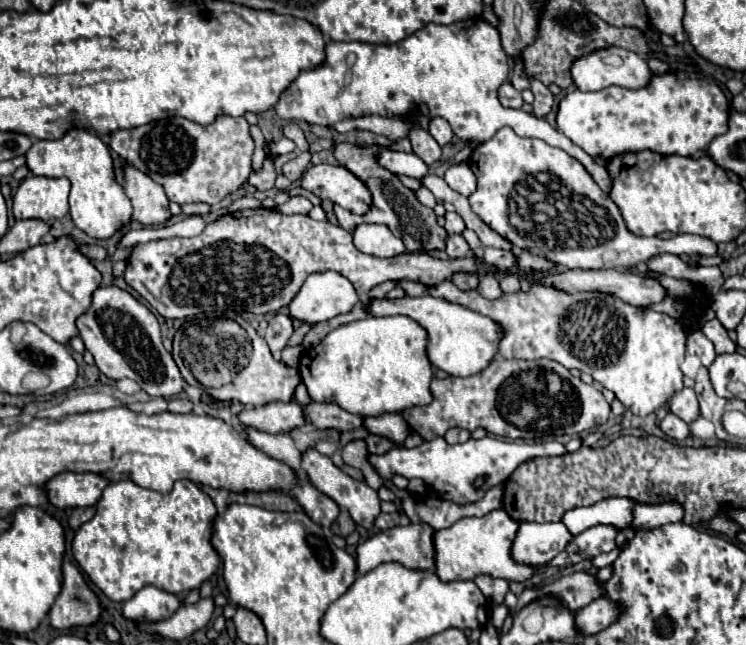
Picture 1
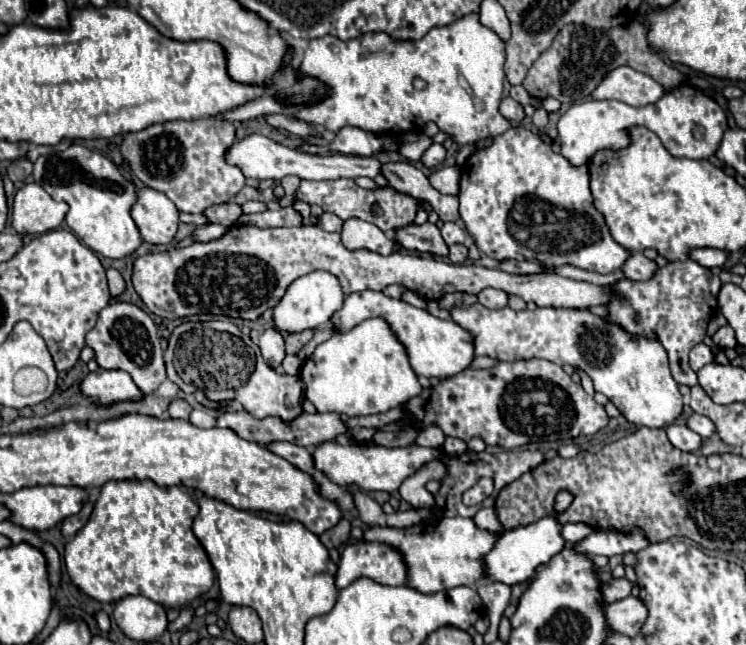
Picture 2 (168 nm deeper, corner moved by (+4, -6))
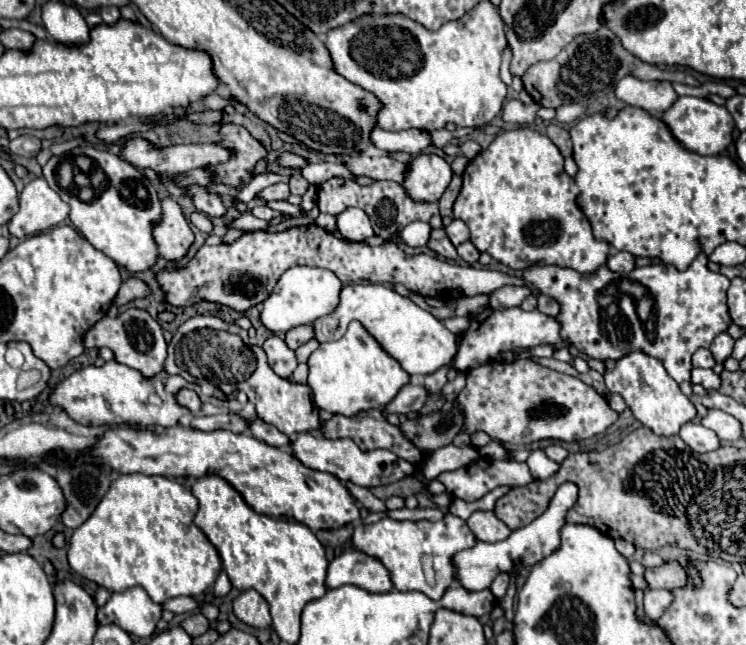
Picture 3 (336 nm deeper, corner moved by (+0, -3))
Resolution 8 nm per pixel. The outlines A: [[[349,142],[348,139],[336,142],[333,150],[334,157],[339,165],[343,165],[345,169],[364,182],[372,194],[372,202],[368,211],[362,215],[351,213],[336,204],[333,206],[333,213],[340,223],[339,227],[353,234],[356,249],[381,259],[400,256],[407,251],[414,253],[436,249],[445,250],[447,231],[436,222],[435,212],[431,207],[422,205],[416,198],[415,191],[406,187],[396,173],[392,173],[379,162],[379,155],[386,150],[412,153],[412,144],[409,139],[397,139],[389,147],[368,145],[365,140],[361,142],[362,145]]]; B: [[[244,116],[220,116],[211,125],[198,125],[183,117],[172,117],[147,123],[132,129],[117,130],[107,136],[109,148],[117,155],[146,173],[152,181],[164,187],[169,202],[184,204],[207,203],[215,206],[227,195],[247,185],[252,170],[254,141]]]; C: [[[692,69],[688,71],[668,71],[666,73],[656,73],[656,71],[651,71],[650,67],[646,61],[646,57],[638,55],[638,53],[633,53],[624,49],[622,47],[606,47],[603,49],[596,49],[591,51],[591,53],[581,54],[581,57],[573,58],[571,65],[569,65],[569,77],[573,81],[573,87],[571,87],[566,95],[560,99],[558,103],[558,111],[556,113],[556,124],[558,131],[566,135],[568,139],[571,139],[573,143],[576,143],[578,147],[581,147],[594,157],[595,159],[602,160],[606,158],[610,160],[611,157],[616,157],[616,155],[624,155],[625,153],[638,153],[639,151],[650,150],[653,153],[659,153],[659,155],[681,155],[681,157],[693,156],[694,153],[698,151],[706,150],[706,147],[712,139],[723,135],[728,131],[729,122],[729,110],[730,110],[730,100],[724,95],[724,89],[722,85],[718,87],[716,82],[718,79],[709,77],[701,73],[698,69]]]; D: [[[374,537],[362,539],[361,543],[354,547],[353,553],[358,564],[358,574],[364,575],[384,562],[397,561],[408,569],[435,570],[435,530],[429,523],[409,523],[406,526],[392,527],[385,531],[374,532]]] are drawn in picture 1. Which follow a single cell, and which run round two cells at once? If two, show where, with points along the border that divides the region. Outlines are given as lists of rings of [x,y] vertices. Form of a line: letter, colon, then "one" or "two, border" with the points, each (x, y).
A: two, border (353, 233), (363, 222), (384, 224), (400, 239), (407, 250)
B: one
C: two, border (651, 71), (647, 83), (639, 88), (611, 85), (593, 91), (585, 91), (573, 87)
D: one

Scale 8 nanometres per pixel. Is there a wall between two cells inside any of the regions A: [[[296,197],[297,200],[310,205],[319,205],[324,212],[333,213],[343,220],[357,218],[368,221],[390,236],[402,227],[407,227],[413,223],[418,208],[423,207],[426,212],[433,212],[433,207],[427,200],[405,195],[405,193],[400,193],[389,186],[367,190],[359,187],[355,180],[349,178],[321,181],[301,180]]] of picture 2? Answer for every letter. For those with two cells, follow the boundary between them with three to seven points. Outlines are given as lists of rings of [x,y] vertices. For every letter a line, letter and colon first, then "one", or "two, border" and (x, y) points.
A: one

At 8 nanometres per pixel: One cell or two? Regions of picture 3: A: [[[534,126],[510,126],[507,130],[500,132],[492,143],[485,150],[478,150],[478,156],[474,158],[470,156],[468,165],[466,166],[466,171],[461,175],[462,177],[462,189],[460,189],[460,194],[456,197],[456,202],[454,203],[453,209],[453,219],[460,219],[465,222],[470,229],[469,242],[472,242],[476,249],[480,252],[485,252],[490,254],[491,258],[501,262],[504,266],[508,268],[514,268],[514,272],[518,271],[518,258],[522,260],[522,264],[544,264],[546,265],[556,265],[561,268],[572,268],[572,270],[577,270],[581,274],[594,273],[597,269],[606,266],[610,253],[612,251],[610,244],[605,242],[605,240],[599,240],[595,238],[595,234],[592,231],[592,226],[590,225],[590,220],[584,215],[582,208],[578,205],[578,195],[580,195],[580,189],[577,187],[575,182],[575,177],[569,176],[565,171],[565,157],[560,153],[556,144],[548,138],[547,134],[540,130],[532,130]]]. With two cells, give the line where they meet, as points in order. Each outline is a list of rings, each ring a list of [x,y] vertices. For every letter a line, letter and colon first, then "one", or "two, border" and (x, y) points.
A: one

